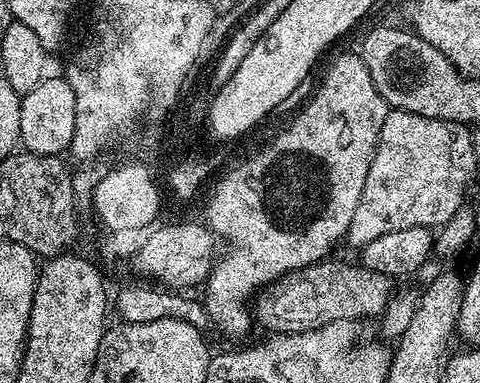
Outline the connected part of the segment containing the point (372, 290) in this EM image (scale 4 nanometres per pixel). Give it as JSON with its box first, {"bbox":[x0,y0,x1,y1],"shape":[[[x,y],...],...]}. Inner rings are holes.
{"bbox":[253,259,394,335],"shape":[[[324,259],[309,267],[286,273],[278,282],[264,286],[258,292],[253,311],[256,320],[271,335],[304,333],[331,322],[360,320],[369,315],[380,316],[394,294],[394,280],[379,271],[365,268],[361,263]]]}

